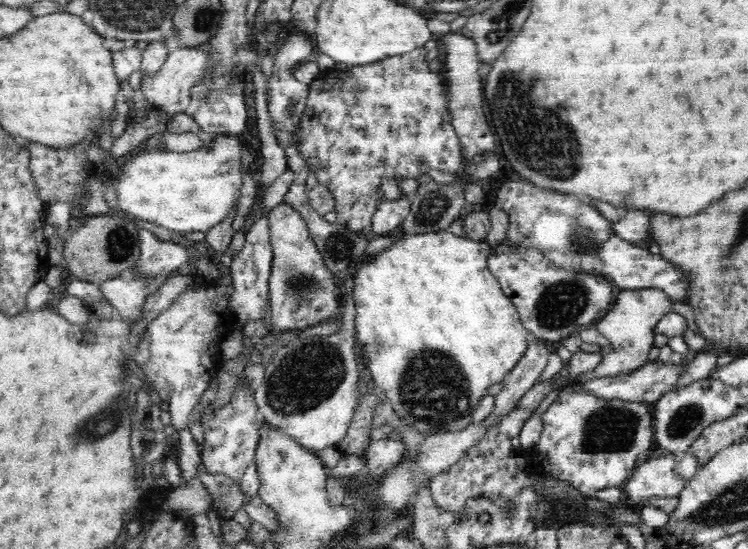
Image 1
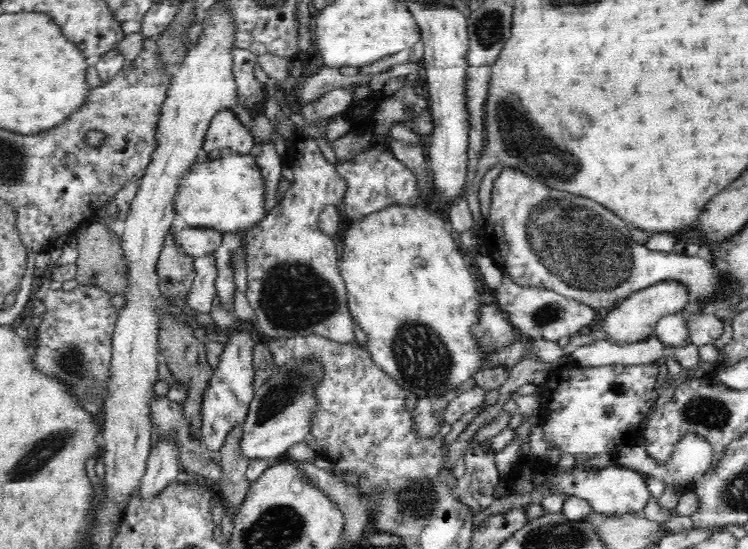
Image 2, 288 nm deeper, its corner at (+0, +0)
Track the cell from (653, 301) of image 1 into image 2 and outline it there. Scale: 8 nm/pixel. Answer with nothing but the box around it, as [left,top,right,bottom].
[604,280,690,346]

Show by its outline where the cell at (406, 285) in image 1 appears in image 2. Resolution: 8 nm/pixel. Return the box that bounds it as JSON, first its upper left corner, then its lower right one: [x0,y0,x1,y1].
[340,206,498,400]

